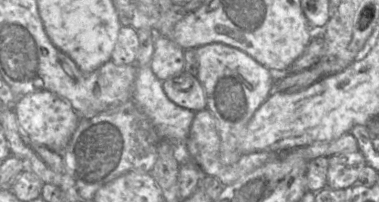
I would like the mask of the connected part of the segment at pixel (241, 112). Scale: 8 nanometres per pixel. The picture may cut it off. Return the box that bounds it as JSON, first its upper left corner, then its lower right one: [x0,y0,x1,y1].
[195,42,274,166]

